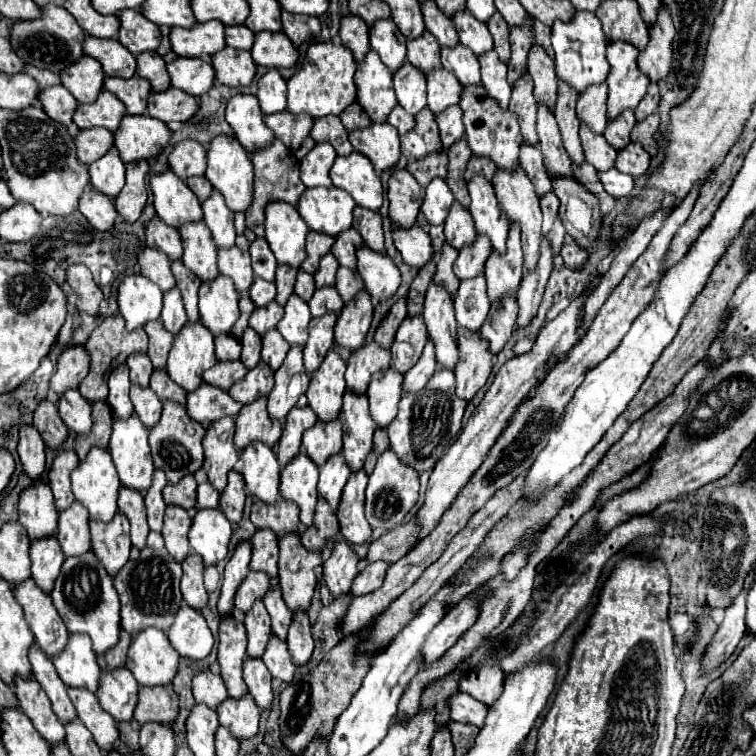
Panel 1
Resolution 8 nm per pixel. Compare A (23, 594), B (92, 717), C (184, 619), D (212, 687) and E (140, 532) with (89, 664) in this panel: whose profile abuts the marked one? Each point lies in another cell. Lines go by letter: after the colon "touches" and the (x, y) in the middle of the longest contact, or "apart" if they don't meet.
A: touches (64, 648)
B: touches (83, 689)
C: apart
D: apart
E: apart

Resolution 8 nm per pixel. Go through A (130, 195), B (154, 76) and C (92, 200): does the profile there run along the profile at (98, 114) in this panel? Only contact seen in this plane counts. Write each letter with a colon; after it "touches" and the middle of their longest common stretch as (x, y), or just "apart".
A: apart
B: apart
C: apart

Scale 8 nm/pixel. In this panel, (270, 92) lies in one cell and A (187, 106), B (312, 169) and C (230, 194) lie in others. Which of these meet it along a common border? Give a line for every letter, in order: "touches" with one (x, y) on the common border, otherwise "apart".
A: apart
B: apart
C: apart

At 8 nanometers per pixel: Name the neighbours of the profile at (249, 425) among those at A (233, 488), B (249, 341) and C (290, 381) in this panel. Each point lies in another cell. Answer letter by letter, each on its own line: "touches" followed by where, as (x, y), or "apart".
A: apart
B: apart
C: touches (268, 414)

